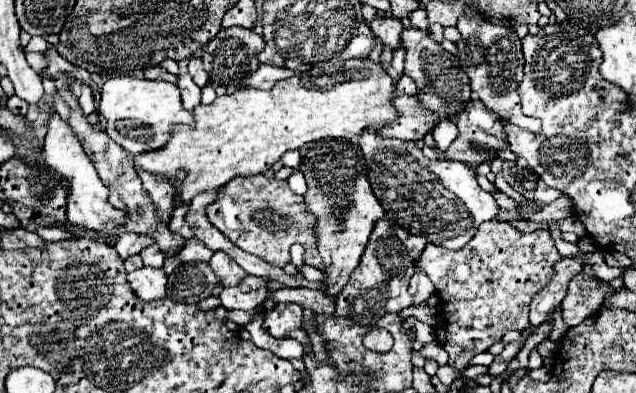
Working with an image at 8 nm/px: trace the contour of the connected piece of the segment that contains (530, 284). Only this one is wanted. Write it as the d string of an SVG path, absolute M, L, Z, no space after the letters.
M486 221L482 227L478 227L476 235L470 239L470 245L466 245L464 249L454 251L454 253L444 247L428 243L422 257L414 261L414 271L424 271L432 279L436 293L444 301L442 305L446 305L446 317L438 315L434 335L436 335L436 341L450 355L448 365L452 369L462 371L468 367L470 359L476 353L488 351L496 341L500 341L504 337L506 331L530 329L528 305L530 305L532 297L550 283L552 267L560 257L562 255L556 251L550 231L538 229L532 233L520 233L516 227L512 227L506 221Z

